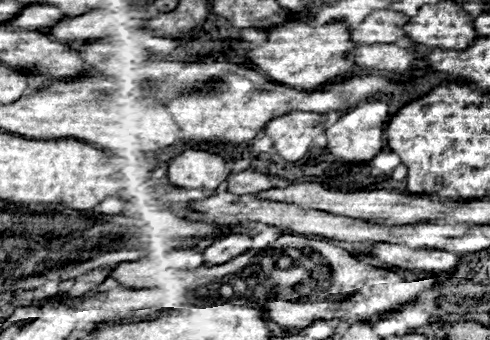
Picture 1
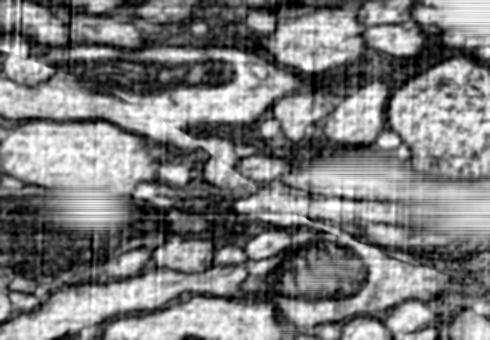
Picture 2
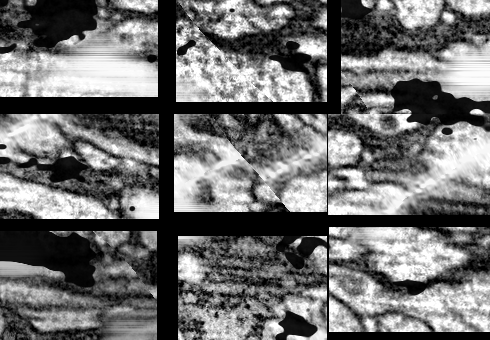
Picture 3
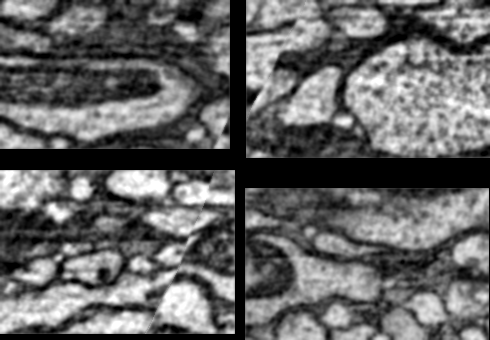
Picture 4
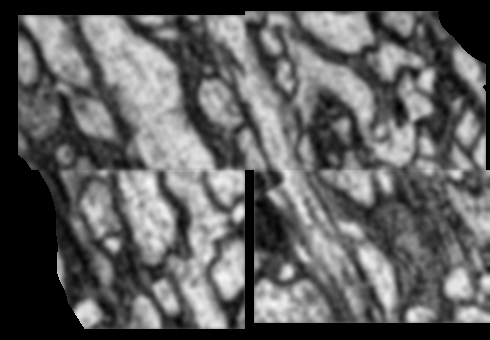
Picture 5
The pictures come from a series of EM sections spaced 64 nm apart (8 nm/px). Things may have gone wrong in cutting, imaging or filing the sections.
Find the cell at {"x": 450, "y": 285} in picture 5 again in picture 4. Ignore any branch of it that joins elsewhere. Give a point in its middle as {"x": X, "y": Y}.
{"x": 429, "y": 308}

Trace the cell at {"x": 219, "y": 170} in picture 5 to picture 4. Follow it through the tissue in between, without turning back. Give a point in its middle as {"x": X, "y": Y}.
{"x": 220, "y": 118}

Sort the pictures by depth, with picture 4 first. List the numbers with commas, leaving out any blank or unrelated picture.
4, 2, 1, 3, 5

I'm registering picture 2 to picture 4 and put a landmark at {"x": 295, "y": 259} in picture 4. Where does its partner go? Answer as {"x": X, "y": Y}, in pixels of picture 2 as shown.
{"x": 367, "y": 261}

